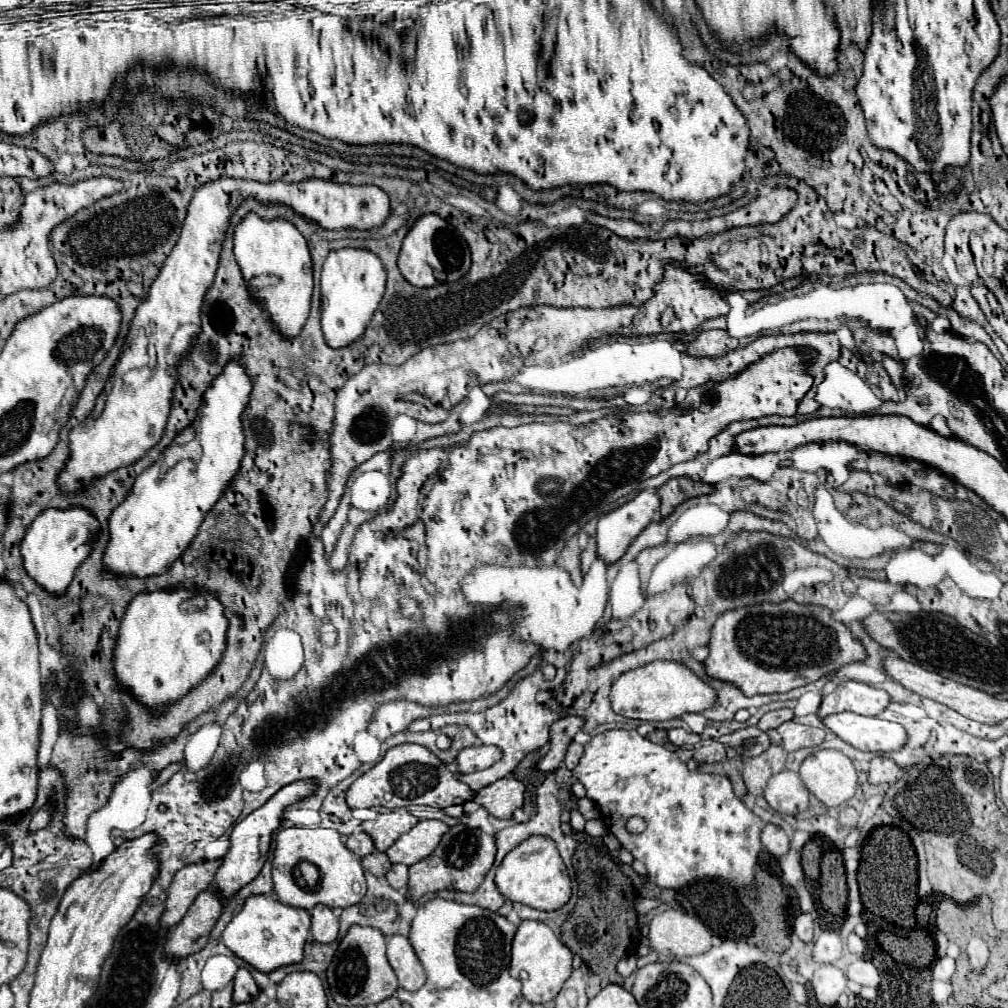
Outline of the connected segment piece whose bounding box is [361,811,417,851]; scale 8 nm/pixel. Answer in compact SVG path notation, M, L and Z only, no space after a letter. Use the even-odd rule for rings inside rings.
M389 811L383 815L377 815L373 821L363 821L361 829L373 839L377 851L387 851L403 833L407 833L417 823L417 817L411 813L399 813Z

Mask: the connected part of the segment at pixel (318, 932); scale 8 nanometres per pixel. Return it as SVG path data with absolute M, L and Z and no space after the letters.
M325 905L311 909L311 935L319 943L333 943L339 933L339 919Z

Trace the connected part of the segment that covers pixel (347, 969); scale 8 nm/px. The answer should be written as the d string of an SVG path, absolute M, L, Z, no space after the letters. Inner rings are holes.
M353 925L347 935L341 939L333 961L327 967L327 983L331 989L331 995L335 1003L339 1005L355 1005L355 1007L367 1007L371 1003L381 1003L383 999L391 997L399 983L397 975L391 969L387 957L385 957L385 937L381 931L373 927L357 927Z

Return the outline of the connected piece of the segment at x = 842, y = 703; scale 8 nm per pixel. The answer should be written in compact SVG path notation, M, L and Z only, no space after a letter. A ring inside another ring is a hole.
M843 681L831 693L823 697L819 717L827 717L841 711L853 711L859 715L879 715L889 705L889 695L883 689L871 687L859 681Z

